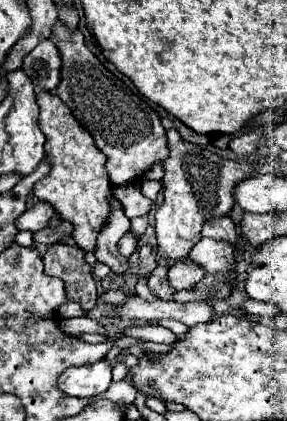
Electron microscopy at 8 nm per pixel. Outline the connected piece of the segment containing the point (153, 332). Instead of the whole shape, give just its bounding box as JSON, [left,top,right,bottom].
[125,326,179,344]

